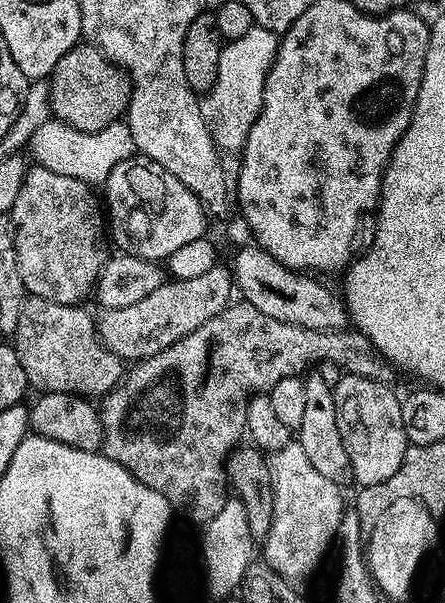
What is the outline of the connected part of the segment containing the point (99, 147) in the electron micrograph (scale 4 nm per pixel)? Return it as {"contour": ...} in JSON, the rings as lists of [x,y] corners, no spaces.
{"contour":[[[50,118],[35,130],[27,145],[28,155],[36,165],[45,167],[56,175],[86,182],[90,186],[104,185],[111,169],[123,160],[134,157],[137,151],[129,125],[123,120],[112,122],[99,132],[89,133],[71,128],[66,122]]]}

